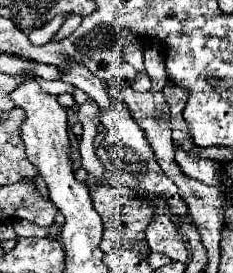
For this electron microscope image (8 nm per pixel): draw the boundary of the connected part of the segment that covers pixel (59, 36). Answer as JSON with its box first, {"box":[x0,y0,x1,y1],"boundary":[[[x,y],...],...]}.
{"box":[55,16,81,40],"boundary":[[[69,16],[69,18],[63,22],[63,26],[59,28],[59,32],[55,34],[55,40],[63,40],[63,38],[67,38],[67,36],[77,28],[77,26],[75,26],[75,20],[77,20],[77,22],[81,22],[81,18],[79,18],[79,16],[77,16],[77,18],[75,18],[75,16]]]}

